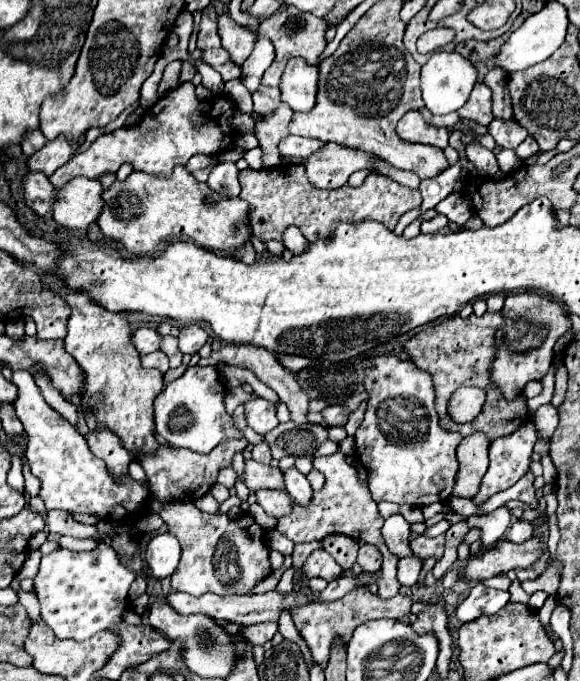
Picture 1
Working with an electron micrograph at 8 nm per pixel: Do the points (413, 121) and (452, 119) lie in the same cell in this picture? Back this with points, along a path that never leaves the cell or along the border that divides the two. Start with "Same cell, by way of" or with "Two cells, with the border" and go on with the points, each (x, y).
Two cells, with the border (419, 108), (420, 111), (423, 113), (424, 119), (430, 125), (432, 125), (432, 127), (448, 128)

